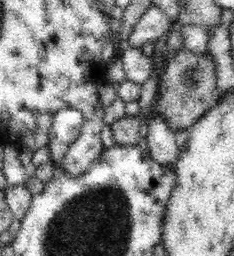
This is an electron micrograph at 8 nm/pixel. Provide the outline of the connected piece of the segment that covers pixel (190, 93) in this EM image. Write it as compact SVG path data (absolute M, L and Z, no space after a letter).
M180 48L169 58L165 58L165 66L159 73L156 111L166 120L172 131L190 128L217 102L214 91L216 91L216 68L212 55L209 52L198 55L188 48Z

